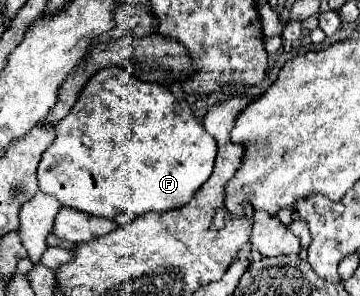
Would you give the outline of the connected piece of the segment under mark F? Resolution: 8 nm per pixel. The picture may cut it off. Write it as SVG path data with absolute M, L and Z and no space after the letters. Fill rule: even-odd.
M110 66L110 68L102 68L100 72L96 72L90 78L90 82L82 90L78 102L74 104L72 112L64 120L58 122L56 138L46 148L46 152L42 154L42 160L40 160L40 166L38 166L38 184L40 184L42 192L54 196L66 208L74 208L74 210L80 210L80 212L86 212L86 214L92 214L92 216L102 216L102 218L110 218L114 221L122 213L133 214L136 218L136 216L146 214L146 212L170 212L170 210L182 208L186 202L190 202L192 196L196 194L196 190L210 178L212 168L214 168L214 158L216 158L216 140L194 118L186 100L178 100L168 88L164 88L156 82L142 82L142 80L134 78L126 68Z

